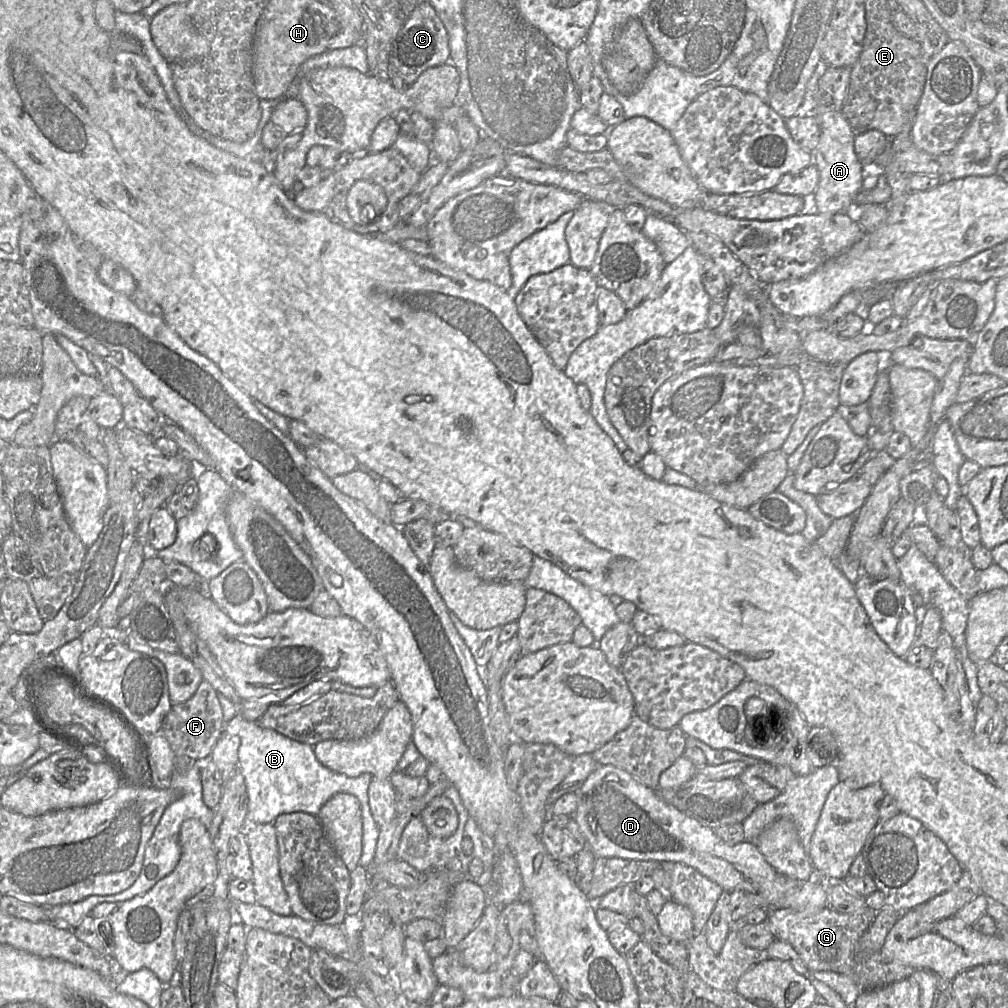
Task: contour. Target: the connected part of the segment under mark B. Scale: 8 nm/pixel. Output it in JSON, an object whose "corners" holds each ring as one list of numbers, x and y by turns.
{"corners":[[237,714,228,723,224,724,224,732,237,735,240,738,238,768,244,777,247,788,247,820,258,824,273,823,279,815,292,812,306,812,317,816,322,806,333,795,341,792,352,794,360,801,363,821,362,855,359,865,370,870,380,834,380,828,373,818,369,804,368,788,373,778,372,774,362,773,358,777,348,777,334,772,318,761,313,746,292,740,272,729,263,728,257,721,248,721,241,714]]}

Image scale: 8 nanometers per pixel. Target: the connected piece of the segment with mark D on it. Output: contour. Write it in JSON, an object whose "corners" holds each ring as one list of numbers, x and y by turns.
{"corners":[[611,765,599,766,575,792,577,808,573,818,586,839,586,846,596,858,621,858,642,861,678,862,697,869,717,883,724,891,745,890,758,893,762,888,771,888,776,870,766,861,752,842,728,845,715,831,687,816,666,803,654,789,650,789,629,773]]}

